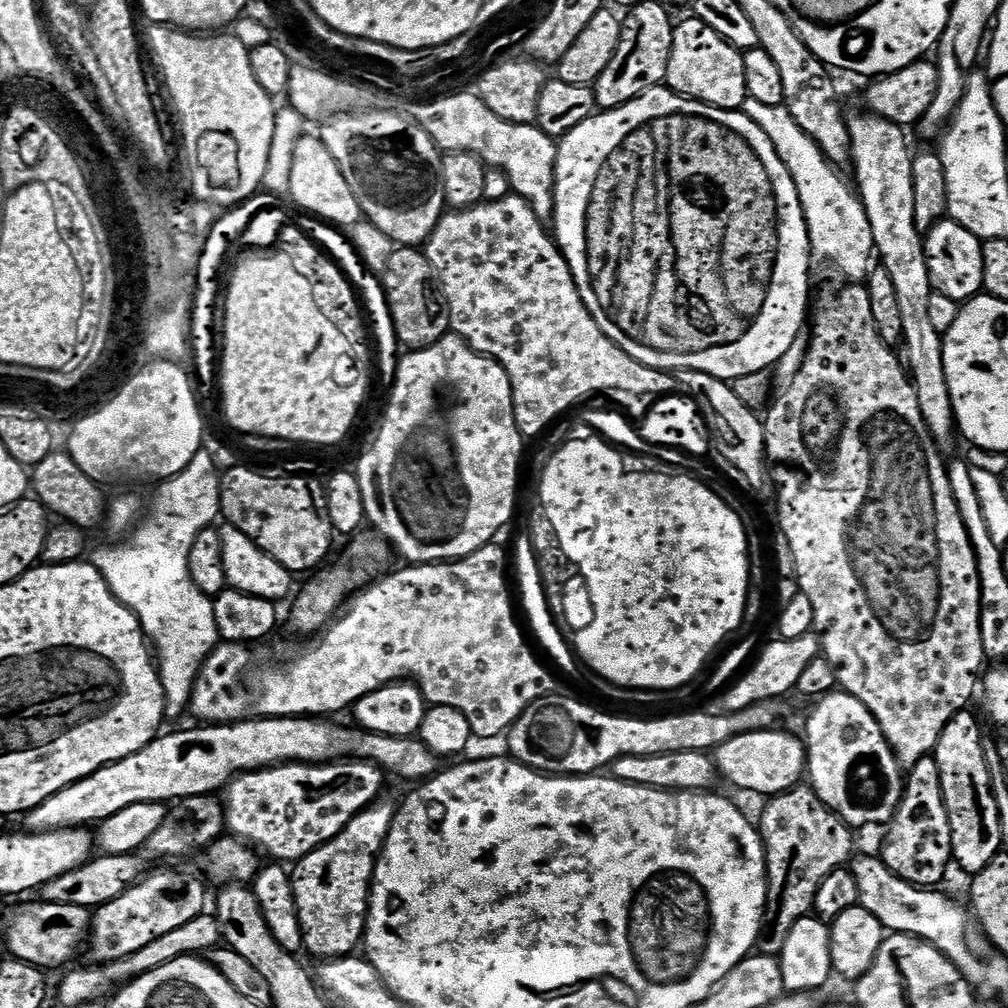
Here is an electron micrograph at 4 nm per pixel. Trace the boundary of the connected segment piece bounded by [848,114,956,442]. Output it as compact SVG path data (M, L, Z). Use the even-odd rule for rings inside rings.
M863 115L851 117L848 120L848 133L852 139L851 167L856 168L856 182L854 181L854 184L858 189L860 201L864 204L865 214L869 218L875 251L878 255L880 254L879 263L890 274L890 279L893 280L898 293L902 330L904 331L902 356L906 361L906 368L910 373L914 390L918 394L918 406L922 410L922 418L928 423L932 439L943 442L943 440L950 439L952 432L954 433L956 415L950 402L950 388L946 382L946 366L942 362L942 350L944 349L942 332L941 329L940 332L936 329L936 324L932 321L934 289L926 266L924 241L921 232L914 226L914 178L912 177L914 152L913 149L908 149L908 140L904 137L905 129L901 125L884 120L881 116Z

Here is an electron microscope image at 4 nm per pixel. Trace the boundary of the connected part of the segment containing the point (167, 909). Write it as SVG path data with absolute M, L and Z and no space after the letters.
M156 872L147 876L128 888L126 894L114 898L114 902L106 902L92 912L86 956L88 952L93 965L126 958L134 954L134 950L150 946L154 938L162 938L162 934L170 934L170 930L178 930L178 926L186 926L186 922L194 922L194 918L205 915L204 903L208 900L208 892L204 889L205 881L199 875L196 877L192 872Z

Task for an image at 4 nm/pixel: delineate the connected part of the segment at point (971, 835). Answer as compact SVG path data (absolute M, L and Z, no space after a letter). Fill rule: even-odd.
M970 710L959 712L946 724L936 743L934 759L938 762L942 794L950 818L952 855L967 874L981 872L1002 850L1002 826L998 802L994 802L992 776L985 762L984 738L977 718Z

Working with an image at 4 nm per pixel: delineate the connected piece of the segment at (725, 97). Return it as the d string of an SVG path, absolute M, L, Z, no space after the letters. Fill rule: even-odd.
M687 18L675 25L674 46L670 50L670 66L668 67L667 87L679 96L687 96L690 100L701 100L715 108L740 110L748 100L746 90L746 70L741 49L730 46L706 22L695 18Z

